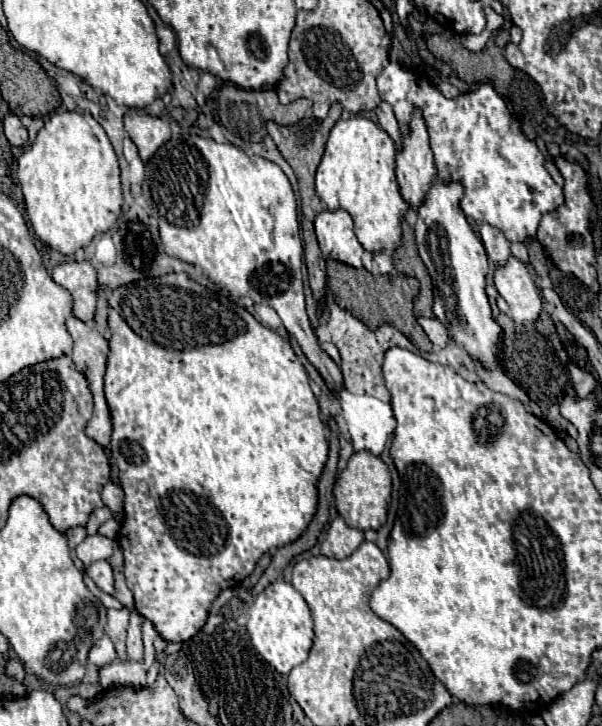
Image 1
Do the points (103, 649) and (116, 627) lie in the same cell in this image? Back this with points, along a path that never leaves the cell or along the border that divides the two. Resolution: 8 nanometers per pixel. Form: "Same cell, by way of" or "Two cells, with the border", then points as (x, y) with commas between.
Two cells, with the border (104, 635), (109, 636), (109, 638), (111, 638), (111, 640), (113, 641), (115, 650), (117, 651), (118, 659)

